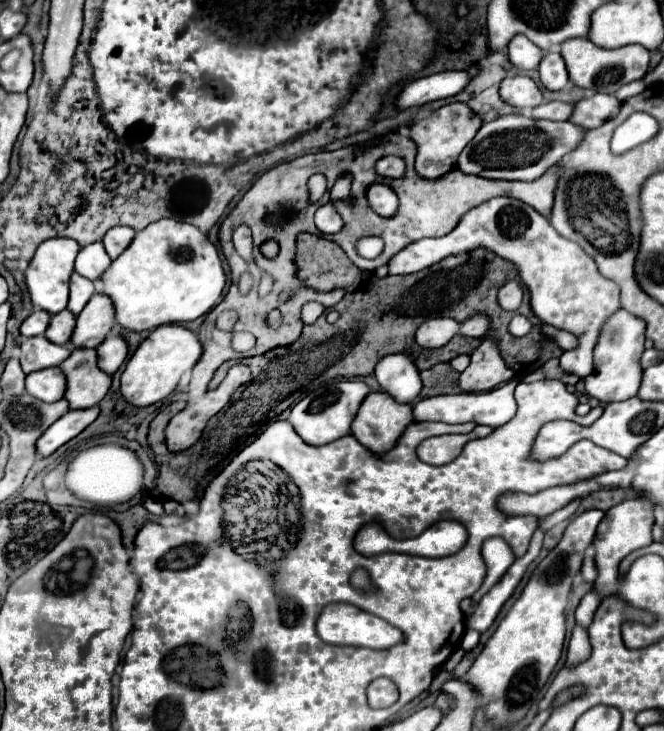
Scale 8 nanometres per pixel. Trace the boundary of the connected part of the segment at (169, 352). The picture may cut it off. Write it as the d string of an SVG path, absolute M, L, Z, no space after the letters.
M162 325L158 329L154 329L142 343L140 347L134 351L134 355L130 357L130 361L124 367L124 373L120 377L120 393L122 397L136 407L148 407L164 397L168 397L184 371L192 369L194 363L200 359L202 355L202 345L196 339L196 335L192 331L188 331L186 327L180 325Z

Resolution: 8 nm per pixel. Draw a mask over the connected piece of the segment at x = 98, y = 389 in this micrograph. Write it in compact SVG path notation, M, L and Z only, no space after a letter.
M74 349L72 355L62 361L60 369L66 375L64 399L70 403L70 409L90 409L98 405L110 389L110 375L96 365L96 349Z

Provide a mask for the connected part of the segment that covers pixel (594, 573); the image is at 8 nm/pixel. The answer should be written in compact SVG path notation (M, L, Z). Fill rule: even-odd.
M592 557L584 559L581 572L584 576L584 579L586 579L588 583L594 583L594 581L596 581L596 577L598 577L598 571Z

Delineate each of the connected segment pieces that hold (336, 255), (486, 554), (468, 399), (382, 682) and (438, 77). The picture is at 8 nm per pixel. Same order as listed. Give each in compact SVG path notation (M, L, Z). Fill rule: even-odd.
M300 233L296 239L296 275L310 289L332 287L336 283L334 287L342 287L346 291L344 299L332 307L334 311L340 313L338 321L328 323L324 313L318 317L314 325L306 325L298 341L294 341L292 345L270 349L264 355L236 359L238 363L246 363L252 369L252 379L250 383L246 383L246 387L240 387L234 393L232 401L218 415L210 419L204 435L194 447L182 453L170 453L166 449L164 429L172 413L166 409L160 411L152 419L148 433L148 445L154 451L156 455L154 461L158 465L158 481L156 487L152 489L152 495L156 499L174 499L178 503L194 499L198 481L208 473L208 469L216 469L218 463L222 463L230 455L240 435L244 435L256 423L264 423L276 403L304 389L306 383L320 377L322 373L326 373L328 379L364 377L374 371L378 359L390 353L410 353L414 355L418 369L428 369L436 363L450 361L458 355L472 355L474 349L480 345L478 339L466 339L462 335L456 335L448 345L440 349L420 347L418 353L418 345L412 339L418 325L428 317L446 315L454 319L468 319L474 313L490 315L492 333L500 341L502 359L520 377L532 373L548 359L558 357L562 353L562 349L556 343L542 343L542 331L540 331L542 321L536 315L532 315L528 297L524 299L524 305L516 311L504 311L498 305L496 299L498 289L506 281L518 279L518 267L498 257L496 253L490 253L490 249L474 249L470 253L458 253L454 257L442 259L438 265L432 265L430 269L422 269L406 277L388 275L384 279L378 279L374 273L362 273L360 269L356 269L356 265L348 261L346 253L326 237ZM518 313L530 317L530 321L534 323L532 331L526 337L514 337L508 331L510 319Z
M490 537L490 539L486 539L484 545L482 545L482 557L486 561L488 573L486 573L486 579L484 579L482 587L472 596L475 605L494 583L500 581L500 577L506 573L506 569L516 559L514 551L510 549L510 545L502 537Z
M513 379L500 389L492 389L488 393L456 393L456 395L438 395L417 402L413 407L414 419L417 421L437 421L442 423L468 423L474 421L478 425L500 427L508 423L516 415L514 390L520 380Z
M376 679L374 683L370 683L368 687L368 703L374 709L382 709L382 707L390 707L394 705L398 699L398 689L390 679Z
M444 71L430 77L422 77L416 81L410 81L402 87L402 91L396 95L394 105L396 111L406 111L410 107L422 107L436 99L452 97L470 83L470 77L466 71Z

